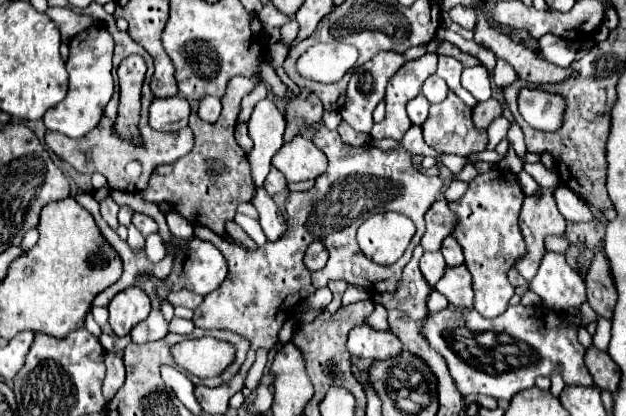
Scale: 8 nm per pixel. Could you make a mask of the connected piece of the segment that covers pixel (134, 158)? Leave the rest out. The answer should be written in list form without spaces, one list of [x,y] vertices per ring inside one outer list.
[[[105,16],[105,20],[109,22],[107,24],[107,30],[111,32],[113,40],[115,40],[115,54],[113,54],[113,76],[115,76],[115,64],[121,64],[121,60],[125,60],[127,56],[131,54],[139,54],[145,58],[147,62],[147,74],[145,74],[145,84],[143,84],[143,92],[141,92],[141,116],[139,116],[139,134],[141,134],[141,144],[131,144],[131,142],[125,142],[121,138],[117,138],[113,134],[113,128],[115,128],[115,96],[109,100],[107,108],[105,108],[105,114],[101,118],[101,122],[97,124],[95,130],[91,130],[87,136],[79,138],[79,140],[69,140],[65,136],[61,136],[59,132],[47,132],[45,134],[45,144],[65,162],[69,162],[77,172],[81,174],[93,174],[93,172],[101,172],[109,186],[115,188],[115,190],[123,190],[123,192],[141,192],[147,188],[147,182],[149,182],[149,176],[151,172],[157,168],[157,166],[163,166],[163,164],[171,164],[179,158],[183,158],[191,148],[193,148],[193,132],[191,128],[183,128],[175,134],[163,134],[163,132],[157,132],[149,126],[147,122],[147,110],[149,110],[149,104],[153,100],[153,92],[149,90],[149,82],[151,82],[151,76],[153,76],[153,58],[139,46],[135,44],[127,32],[119,32],[117,26],[115,26],[115,20],[113,16]]]

